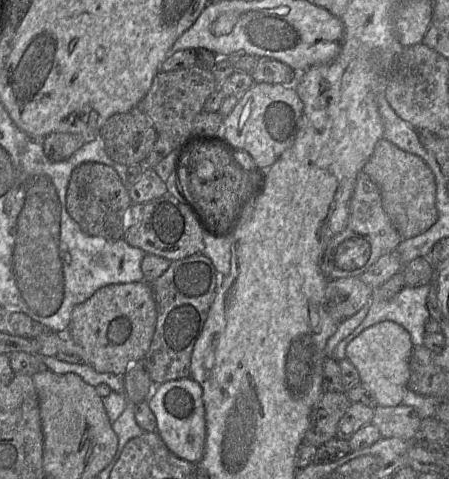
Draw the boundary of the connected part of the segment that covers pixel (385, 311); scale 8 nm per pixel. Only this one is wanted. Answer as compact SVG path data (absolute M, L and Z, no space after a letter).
M427 283L419 287L404 287L391 300L384 301L380 299L379 289L374 289L370 301L370 308L364 320L353 330L346 338L341 340L334 349L333 358L337 361L346 358L347 345L357 337L362 331L368 327L385 320L391 320L404 327L411 336L413 345L423 343L425 334L425 322L430 317L430 313L426 306L427 295L430 290L430 284Z

